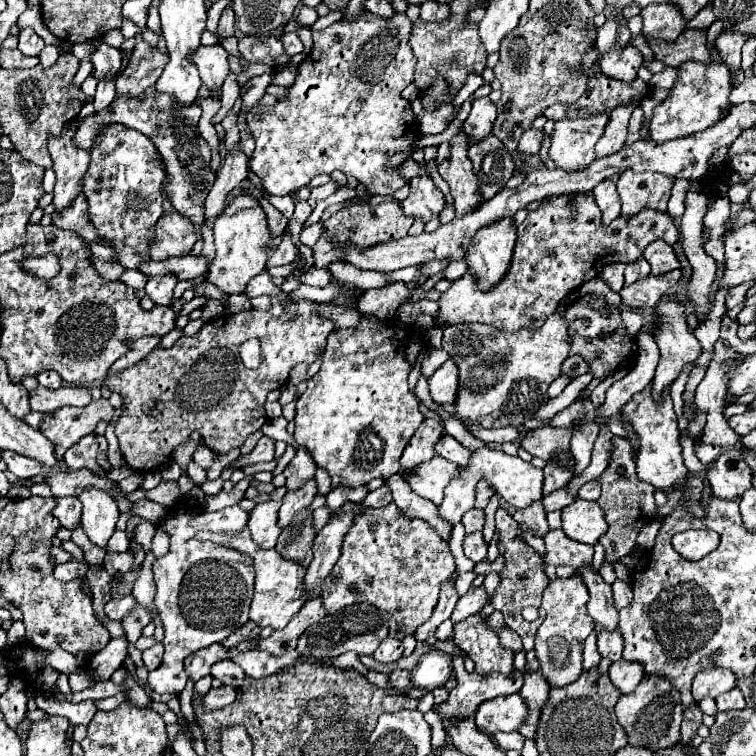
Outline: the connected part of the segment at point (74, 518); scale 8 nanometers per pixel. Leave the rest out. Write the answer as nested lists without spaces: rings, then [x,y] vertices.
[[[59,498],[55,506],[55,516],[59,518],[61,526],[67,530],[75,530],[81,524],[83,506],[79,498]]]

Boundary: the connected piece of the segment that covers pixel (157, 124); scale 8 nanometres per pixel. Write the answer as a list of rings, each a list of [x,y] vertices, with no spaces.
[[[151,86],[151,90],[147,90],[143,100],[131,100],[127,96],[121,96],[117,102],[111,104],[111,108],[105,108],[99,114],[95,112],[93,116],[87,116],[83,126],[77,128],[73,142],[77,148],[89,150],[93,136],[95,136],[95,126],[99,126],[103,122],[119,122],[119,124],[125,124],[127,128],[135,128],[135,130],[143,132],[145,136],[153,138],[153,144],[157,146],[157,150],[159,150],[161,158],[165,160],[165,166],[171,174],[171,182],[167,184],[167,192],[171,194],[171,202],[179,214],[189,218],[193,224],[201,225],[203,238],[201,254],[209,258],[210,265],[215,258],[215,245],[212,227],[205,225],[203,204],[205,204],[205,198],[207,198],[207,194],[215,182],[215,174],[209,168],[211,148],[201,138],[201,134],[197,130],[201,106],[199,104],[169,106],[169,104],[171,104],[171,98],[167,98],[165,94],[163,94],[163,98],[155,98],[155,86]]]

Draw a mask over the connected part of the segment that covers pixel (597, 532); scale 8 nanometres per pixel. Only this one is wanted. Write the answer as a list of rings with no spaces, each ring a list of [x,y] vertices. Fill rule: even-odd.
[[[577,498],[573,504],[563,508],[561,514],[563,532],[577,542],[597,544],[599,538],[607,532],[607,522],[597,502]]]

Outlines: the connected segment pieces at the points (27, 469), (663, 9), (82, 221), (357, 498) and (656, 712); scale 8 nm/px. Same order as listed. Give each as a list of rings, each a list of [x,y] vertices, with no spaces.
[[[3,450],[1,452],[1,460],[5,460],[7,468],[19,478],[19,480],[25,480],[25,478],[33,478],[41,472],[39,468],[39,462],[27,458],[27,456],[21,456],[21,454],[15,454],[11,450]]]
[[[651,4],[641,10],[643,18],[643,38],[675,42],[675,38],[685,30],[687,20],[681,18],[679,10],[671,4]]]
[[[81,192],[75,202],[63,210],[63,214],[53,214],[53,224],[59,226],[59,228],[67,228],[67,230],[73,230],[77,232],[81,238],[85,238],[87,242],[99,242],[99,244],[105,244],[103,238],[97,236],[95,232],[95,226],[93,222],[89,220],[89,206],[87,206],[87,198],[85,194]]]
[[[363,486],[363,488],[357,488],[357,490],[331,490],[327,494],[327,502],[325,502],[325,508],[329,510],[337,510],[339,506],[343,506],[343,502],[361,502],[365,496],[369,494],[369,488]]]
[[[645,676],[639,682],[637,690],[619,698],[619,702],[615,704],[615,714],[631,746],[647,746],[651,752],[657,752],[675,746],[681,740],[679,726],[683,720],[683,708],[679,702],[679,692],[673,686],[667,686],[667,682],[663,682],[661,678],[651,682],[651,678]]]

